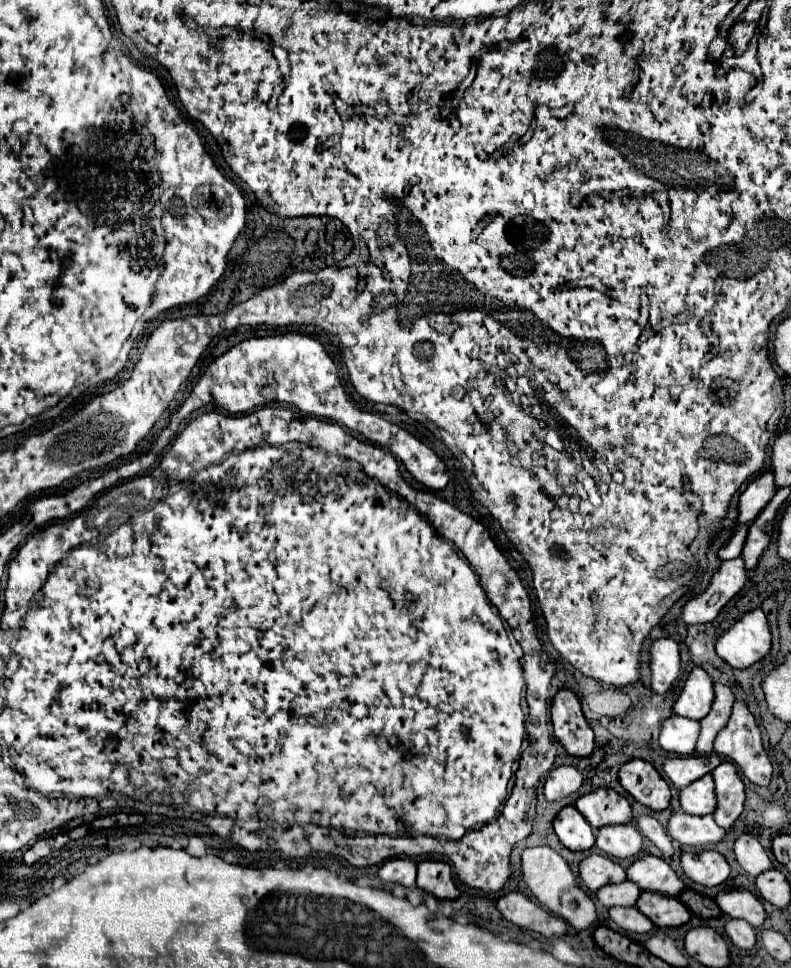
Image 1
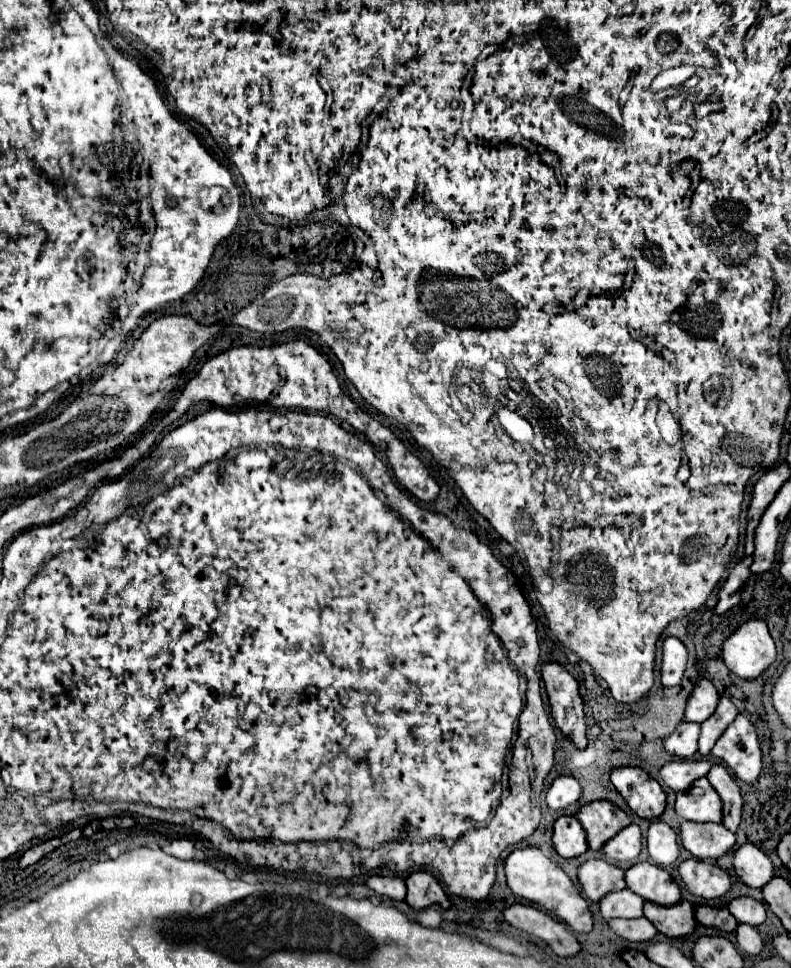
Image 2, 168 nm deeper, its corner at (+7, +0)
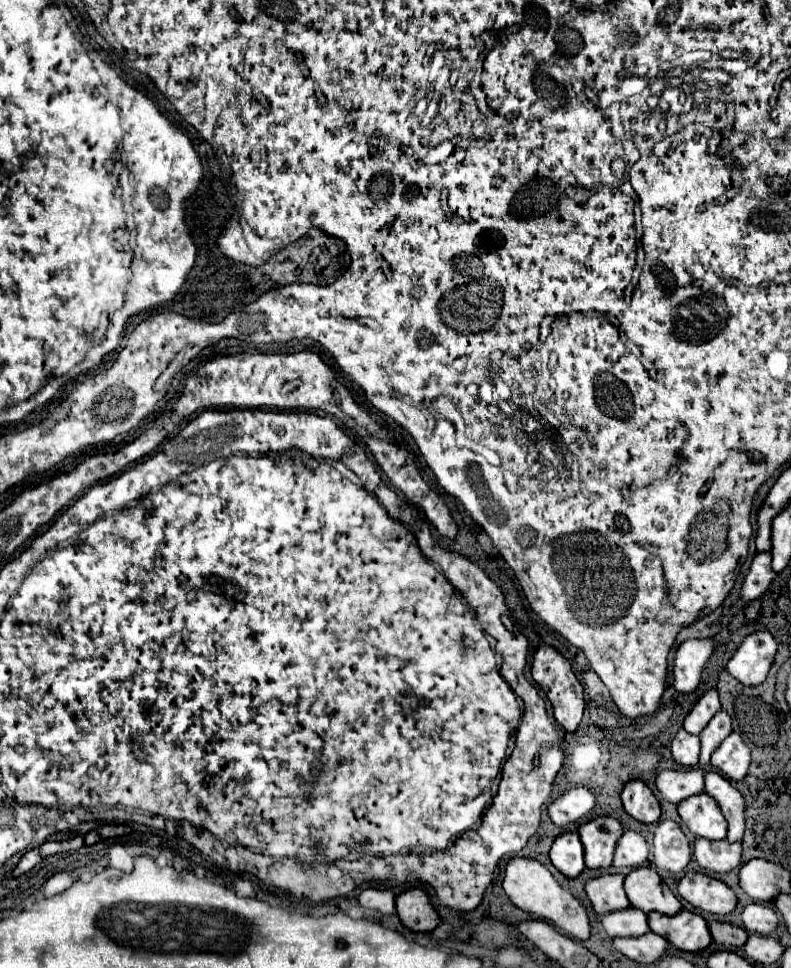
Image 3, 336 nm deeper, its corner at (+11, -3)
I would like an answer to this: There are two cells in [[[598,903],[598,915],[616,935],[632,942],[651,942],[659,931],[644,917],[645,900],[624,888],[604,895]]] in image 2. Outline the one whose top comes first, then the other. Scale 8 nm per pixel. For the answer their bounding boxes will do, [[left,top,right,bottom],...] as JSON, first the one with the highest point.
[[598,888,645,921],[606,916,659,942]]

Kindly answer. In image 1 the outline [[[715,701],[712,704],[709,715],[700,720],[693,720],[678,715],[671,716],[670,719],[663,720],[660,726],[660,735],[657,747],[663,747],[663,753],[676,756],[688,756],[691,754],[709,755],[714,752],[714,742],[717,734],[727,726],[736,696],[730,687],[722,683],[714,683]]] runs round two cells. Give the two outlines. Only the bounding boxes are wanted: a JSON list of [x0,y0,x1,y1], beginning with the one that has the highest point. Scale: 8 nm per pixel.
[[696,683,736,755],[657,715,700,756]]

